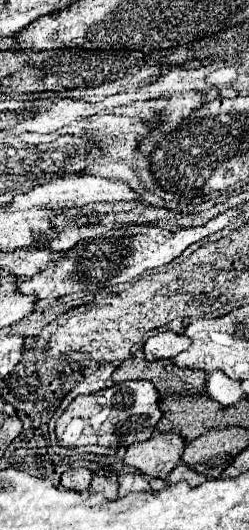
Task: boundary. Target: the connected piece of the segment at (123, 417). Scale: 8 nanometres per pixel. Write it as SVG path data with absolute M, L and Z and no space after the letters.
M122 381L90 395L78 395L56 421L56 437L62 447L114 445L128 447L152 437L162 413L158 409L160 393L150 381Z

